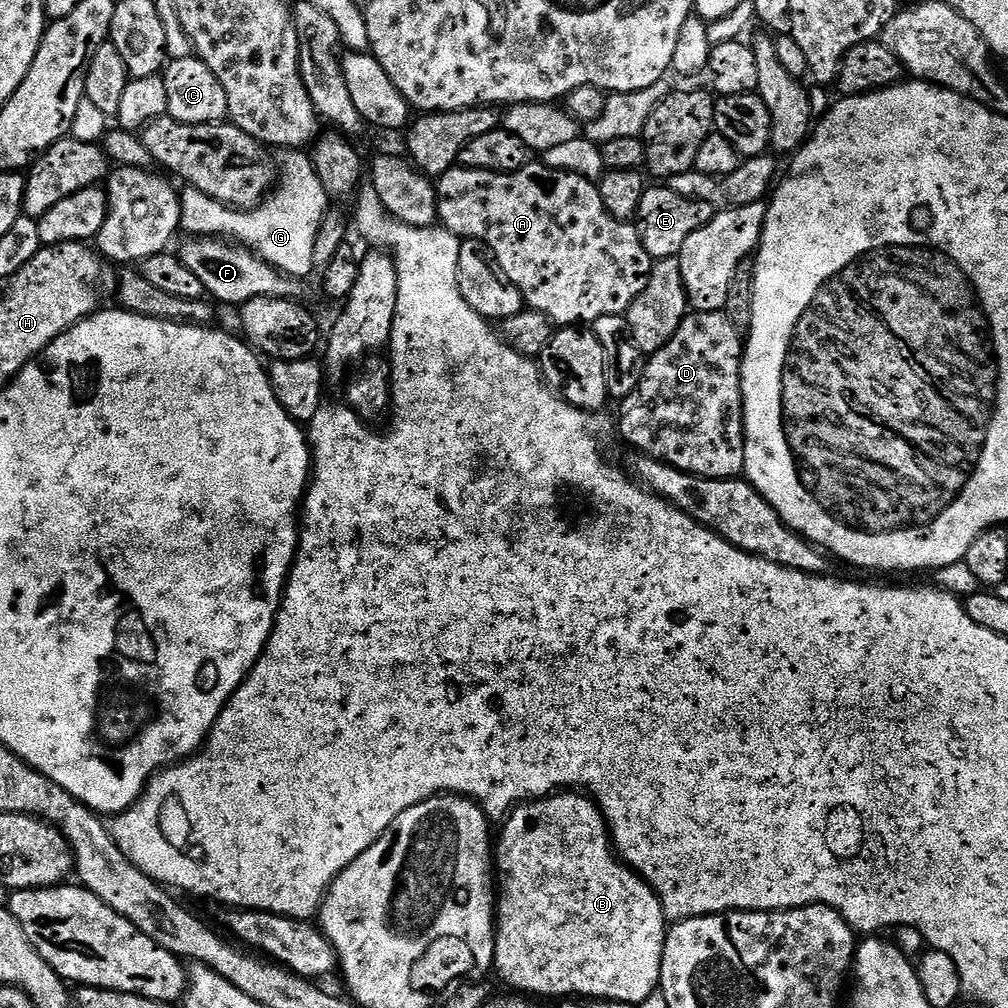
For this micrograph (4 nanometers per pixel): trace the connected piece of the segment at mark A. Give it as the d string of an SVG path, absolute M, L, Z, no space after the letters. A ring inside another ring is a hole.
M529 162L516 172L447 168L438 177L438 220L461 238L475 238L490 248L492 244L499 271L509 276L507 279L518 289L523 303L547 315L556 326L576 326L584 322L580 320L594 322L602 316L627 313L652 273L654 261L642 246L637 225L609 216L593 181L543 162Z

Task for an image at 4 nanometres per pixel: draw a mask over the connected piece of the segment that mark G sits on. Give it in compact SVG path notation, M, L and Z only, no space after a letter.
M300 150L289 151L285 155L288 157L284 160L280 193L273 200L265 199L247 210L237 210L194 187L185 187L180 198L181 229L194 236L231 238L251 248L261 260L273 264L287 276L308 278L313 275L314 238L318 238L318 230L330 211L330 197L319 181L313 161L304 155Z

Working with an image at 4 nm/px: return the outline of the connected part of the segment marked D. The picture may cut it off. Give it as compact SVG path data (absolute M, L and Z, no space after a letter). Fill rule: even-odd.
M723 311L697 312L685 316L678 326L674 338L662 346L653 356L647 357L642 368L642 375L636 385L636 389L619 405L620 408L620 432L628 444L633 444L638 451L644 452L645 457L658 460L662 464L668 464L680 472L686 472L690 476L702 476L705 480L731 480L739 477L744 471L744 399L742 398L742 366L740 361L744 359L745 341L742 334L735 329L734 322Z

